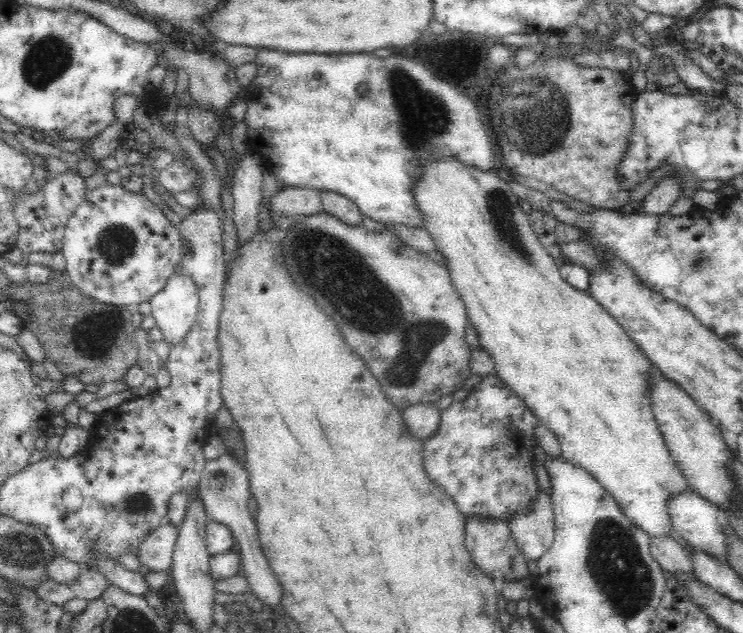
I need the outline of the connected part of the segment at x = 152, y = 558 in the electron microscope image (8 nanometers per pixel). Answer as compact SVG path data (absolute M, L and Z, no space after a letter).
M171 522L161 524L146 534L137 555L144 570L168 571L171 568L178 527Z

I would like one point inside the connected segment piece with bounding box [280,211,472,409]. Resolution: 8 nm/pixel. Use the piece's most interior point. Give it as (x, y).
(397, 310)

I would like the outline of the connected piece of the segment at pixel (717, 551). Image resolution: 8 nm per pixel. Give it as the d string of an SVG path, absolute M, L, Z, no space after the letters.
M690 490L674 493L667 500L667 511L672 530L676 530L690 546L696 547L716 559L727 560L727 544L725 544L725 536L718 519L718 508L710 504L703 496Z

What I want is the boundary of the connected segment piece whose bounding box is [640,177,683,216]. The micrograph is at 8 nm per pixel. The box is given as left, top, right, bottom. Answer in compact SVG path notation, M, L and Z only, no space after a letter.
M665 177L645 197L643 200L644 209L640 214L658 216L669 213L669 208L674 204L675 200L681 198L682 190L680 181Z

